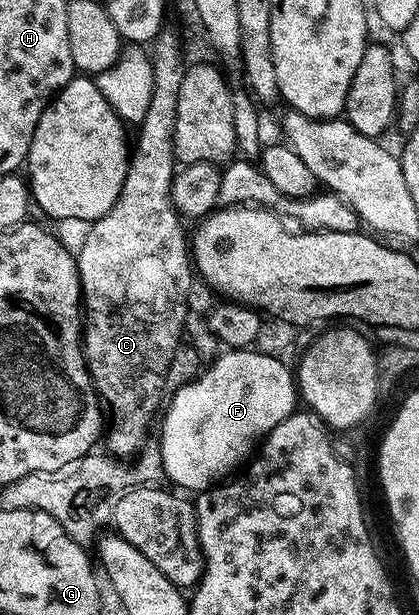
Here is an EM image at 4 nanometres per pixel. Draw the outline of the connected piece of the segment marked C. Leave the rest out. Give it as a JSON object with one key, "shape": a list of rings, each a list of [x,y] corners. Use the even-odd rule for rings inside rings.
{"shape":[[[170,25],[163,26],[161,33],[149,44],[148,54],[154,74],[152,101],[148,105],[148,113],[144,113],[144,121],[137,124],[138,140],[132,143],[130,163],[126,166],[126,180],[120,189],[120,197],[116,197],[112,209],[108,209],[104,217],[89,224],[90,232],[83,237],[82,248],[76,251],[84,308],[82,354],[86,356],[86,369],[90,373],[97,398],[108,412],[108,426],[104,431],[105,450],[123,461],[141,452],[148,441],[149,435],[146,434],[150,431],[150,422],[154,414],[156,419],[163,406],[162,391],[167,390],[168,365],[172,357],[179,354],[178,342],[186,327],[186,294],[192,280],[188,235],[182,232],[183,220],[170,199],[176,174],[176,101],[180,101],[180,85],[184,85],[188,60],[182,56],[182,43]]]}

